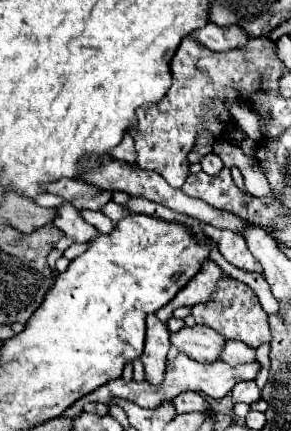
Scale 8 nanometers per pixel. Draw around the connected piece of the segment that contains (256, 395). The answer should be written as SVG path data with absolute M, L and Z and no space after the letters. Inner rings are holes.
M245 381L245 383L237 383L235 385L235 389L231 391L231 397L233 397L233 401L235 403L247 403L247 405L251 405L251 403L255 403L255 401L259 401L261 399L261 389L257 387L257 383L255 381Z

